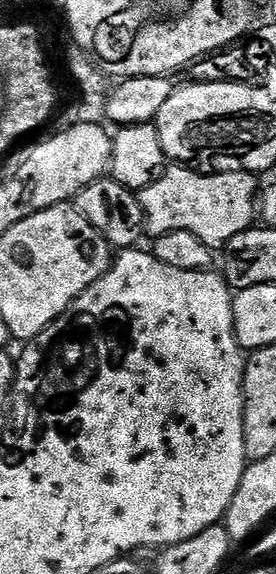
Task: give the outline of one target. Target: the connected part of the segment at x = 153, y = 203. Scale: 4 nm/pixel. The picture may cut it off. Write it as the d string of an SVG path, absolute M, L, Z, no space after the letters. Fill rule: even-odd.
M172 165L165 170L154 185L139 192L138 198L144 210L144 231L149 236L155 237L174 233L175 231L189 231L198 237L208 247L213 249L223 248L224 244L230 241L238 233L247 231L253 226L258 215L258 186L256 187L257 176L250 171L222 171L219 173L204 173L199 175L199 170L188 165Z

